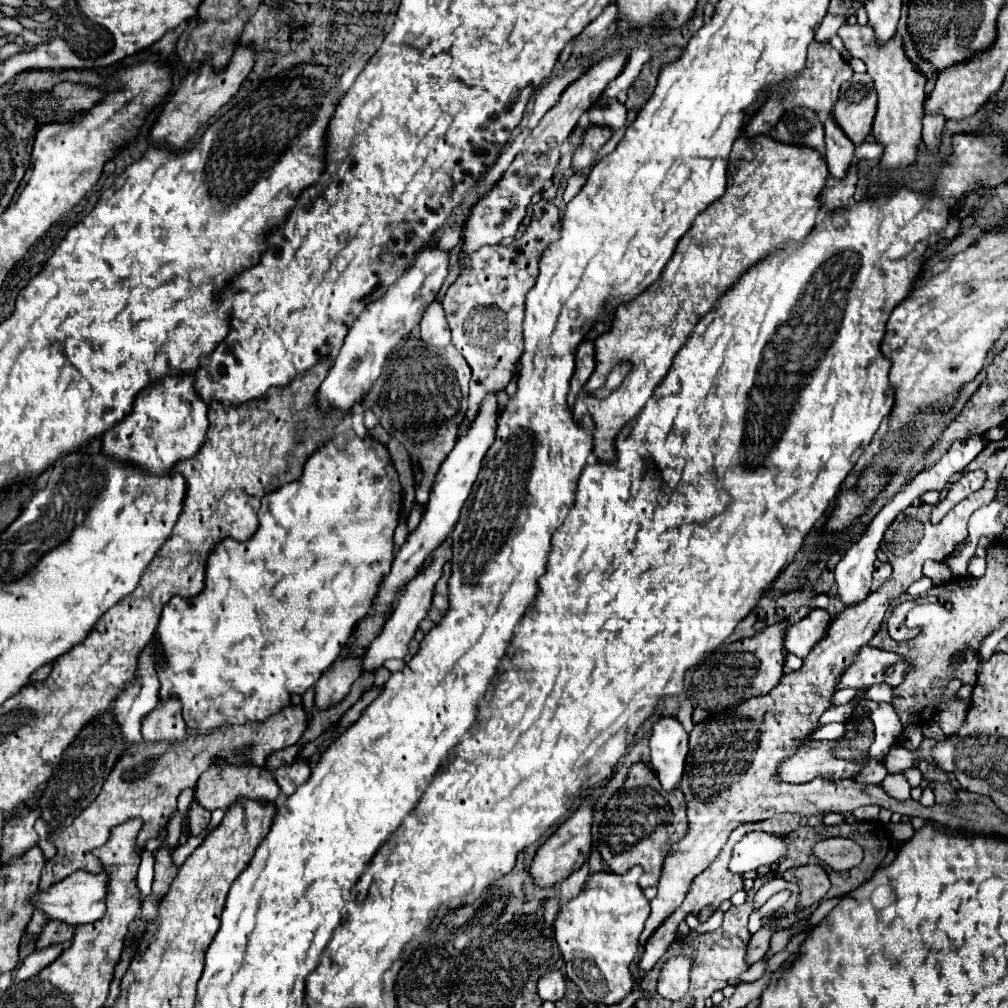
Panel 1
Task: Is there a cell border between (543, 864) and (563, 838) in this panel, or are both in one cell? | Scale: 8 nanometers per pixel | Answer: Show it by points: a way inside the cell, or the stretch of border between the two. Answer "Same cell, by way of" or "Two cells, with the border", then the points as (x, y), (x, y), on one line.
Same cell, by way of (547, 853)

